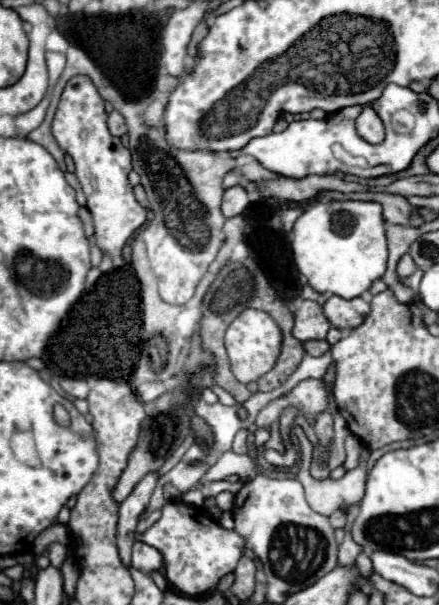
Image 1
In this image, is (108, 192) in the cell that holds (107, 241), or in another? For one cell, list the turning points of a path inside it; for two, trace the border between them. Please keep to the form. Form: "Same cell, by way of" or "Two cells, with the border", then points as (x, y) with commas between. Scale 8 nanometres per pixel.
Same cell, by way of (109, 241)

